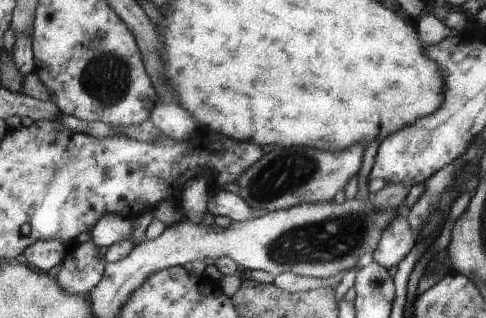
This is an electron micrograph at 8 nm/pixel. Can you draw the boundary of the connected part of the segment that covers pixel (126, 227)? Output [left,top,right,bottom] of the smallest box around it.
[91,213,132,250]

